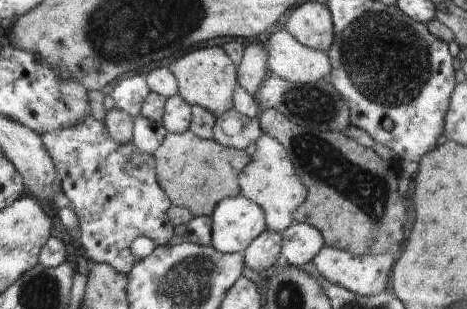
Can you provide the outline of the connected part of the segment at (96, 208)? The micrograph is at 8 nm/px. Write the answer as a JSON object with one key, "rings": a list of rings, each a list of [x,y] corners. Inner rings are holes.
{"rings":[[[92,114],[77,126],[66,127],[54,133],[43,133],[42,138],[56,161],[58,179],[63,184],[64,193],[78,213],[82,229],[82,237],[78,240],[91,260],[97,264],[111,264],[129,275],[135,267],[135,239],[146,236],[157,246],[169,245],[169,241],[175,237],[176,225],[170,219],[170,209],[174,203],[158,178],[158,160],[155,154],[143,151],[135,140],[121,143],[111,135],[107,123],[95,119]]]}

